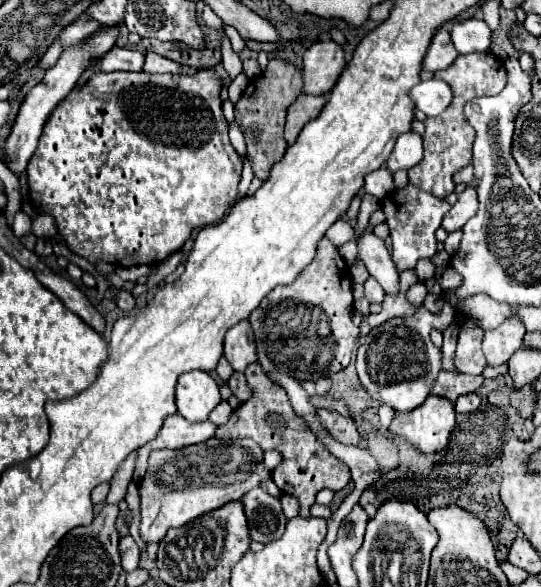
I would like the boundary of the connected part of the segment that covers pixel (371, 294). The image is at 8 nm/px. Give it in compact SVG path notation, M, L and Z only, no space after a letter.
M368 279L364 283L364 297L370 301L370 303L382 303L384 301L384 291L382 287L376 283L376 279Z

